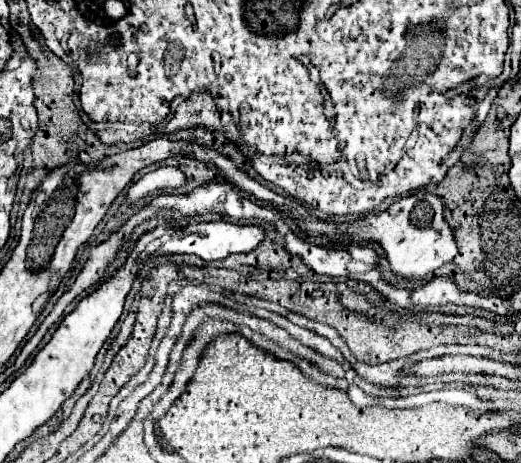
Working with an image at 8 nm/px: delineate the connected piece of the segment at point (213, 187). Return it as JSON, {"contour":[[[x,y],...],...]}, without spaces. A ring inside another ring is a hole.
{"contour":[[[226,182],[205,184],[187,194],[159,195],[151,203],[143,207],[138,213],[134,214],[128,221],[143,221],[147,218],[151,218],[157,214],[158,208],[174,208],[175,211],[180,212],[182,215],[189,216],[193,214],[193,210],[191,212],[189,206],[194,206],[194,215],[204,215],[208,211],[218,211],[218,213],[224,212],[228,218],[234,218],[234,220],[264,220],[264,222],[270,222],[270,224],[274,226],[274,230],[276,230],[280,236],[284,236],[286,250],[288,250],[292,256],[298,256],[300,260],[306,258],[306,254],[308,254],[308,250],[306,249],[322,248],[314,243],[304,242],[304,240],[298,238],[296,234],[292,234],[291,229],[286,226],[283,219],[280,218],[278,210],[258,206],[248,194],[240,192],[238,188],[232,188],[232,186]]]}

